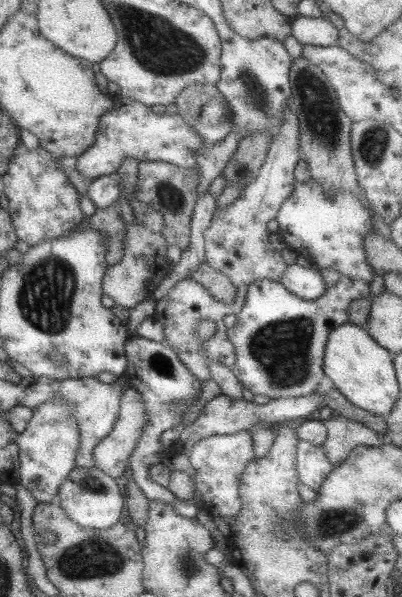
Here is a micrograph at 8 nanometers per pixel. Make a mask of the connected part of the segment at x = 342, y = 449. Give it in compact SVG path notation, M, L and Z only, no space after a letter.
M344 416L329 417L321 420L326 427L326 440L321 444L326 458L333 466L346 460L348 453L355 447L366 445L375 447L382 445L383 435L358 422L348 420Z

